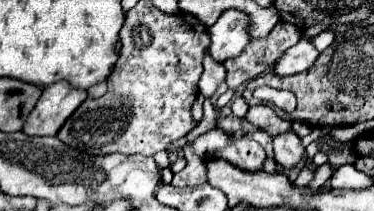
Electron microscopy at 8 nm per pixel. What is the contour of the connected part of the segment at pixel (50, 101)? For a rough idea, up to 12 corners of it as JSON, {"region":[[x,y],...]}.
{"region":[[68,83],[42,91],[22,133],[56,135],[86,99]]}

